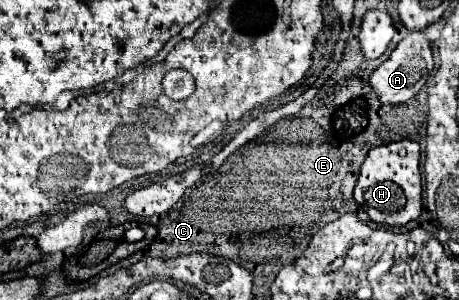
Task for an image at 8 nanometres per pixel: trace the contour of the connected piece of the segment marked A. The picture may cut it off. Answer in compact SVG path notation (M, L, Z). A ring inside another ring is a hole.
M408 32L396 46L396 50L390 54L390 58L384 64L380 64L378 70L372 72L370 86L376 90L382 104L403 104L420 92L432 70L434 70L434 56L430 40L426 38L424 32Z

